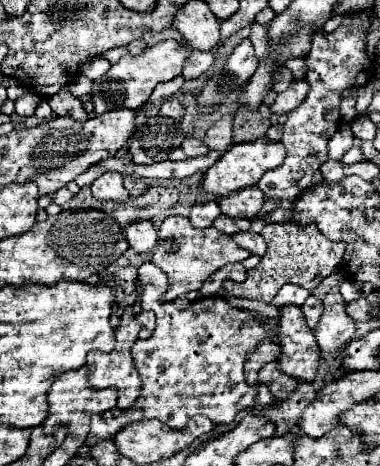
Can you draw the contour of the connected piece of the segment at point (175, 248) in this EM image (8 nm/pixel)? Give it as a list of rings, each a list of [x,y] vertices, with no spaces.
[[[173,216],[161,224],[159,240],[157,240],[157,246],[153,252],[153,264],[157,264],[167,274],[169,290],[165,294],[165,302],[173,302],[191,290],[199,290],[203,286],[203,282],[215,270],[223,268],[229,262],[243,262],[249,256],[251,254],[245,248],[237,246],[231,236],[221,234],[213,226],[205,228],[205,230],[197,230],[189,224],[187,218]]]

